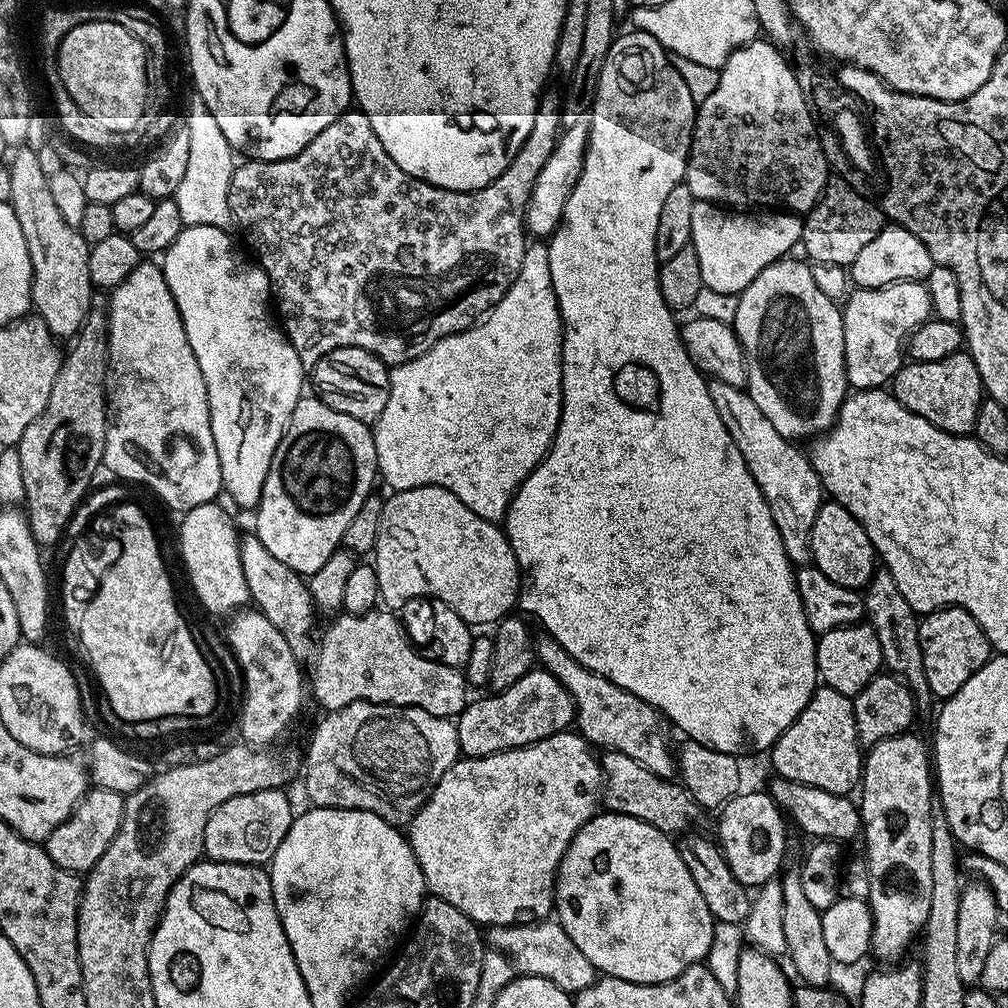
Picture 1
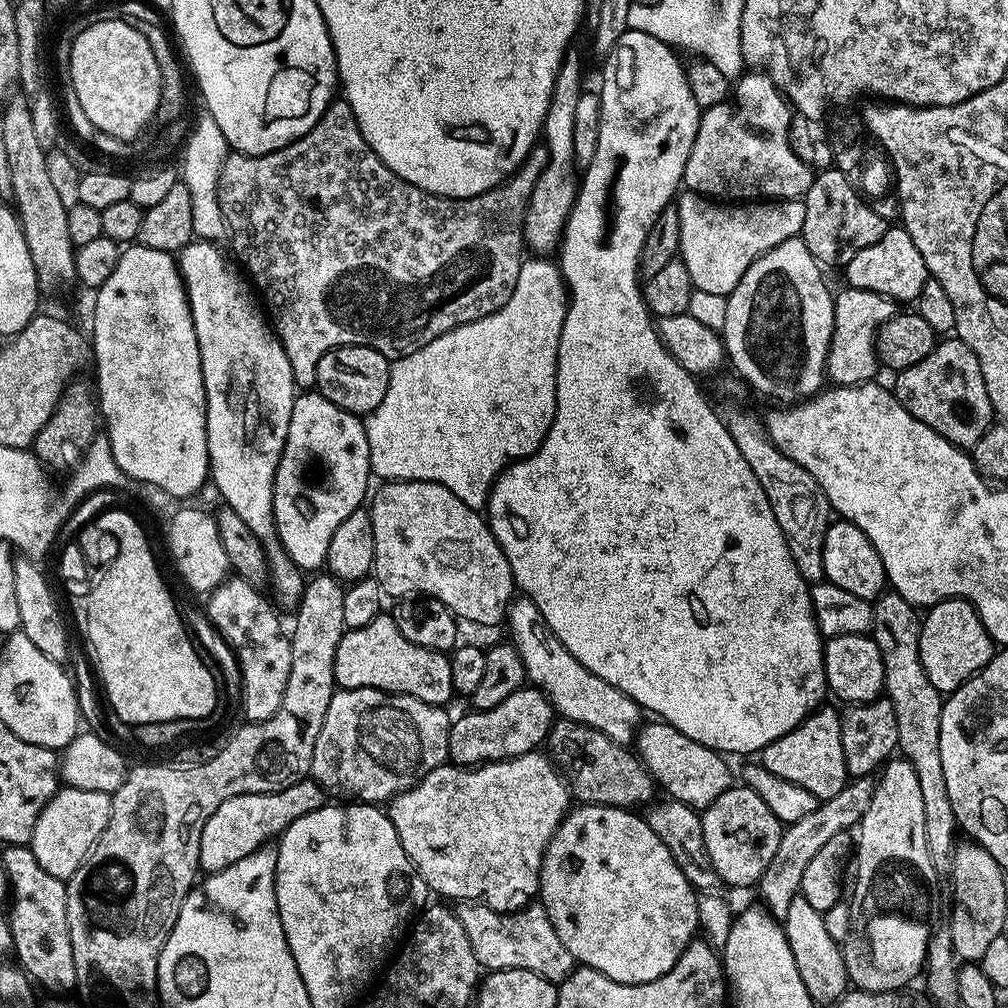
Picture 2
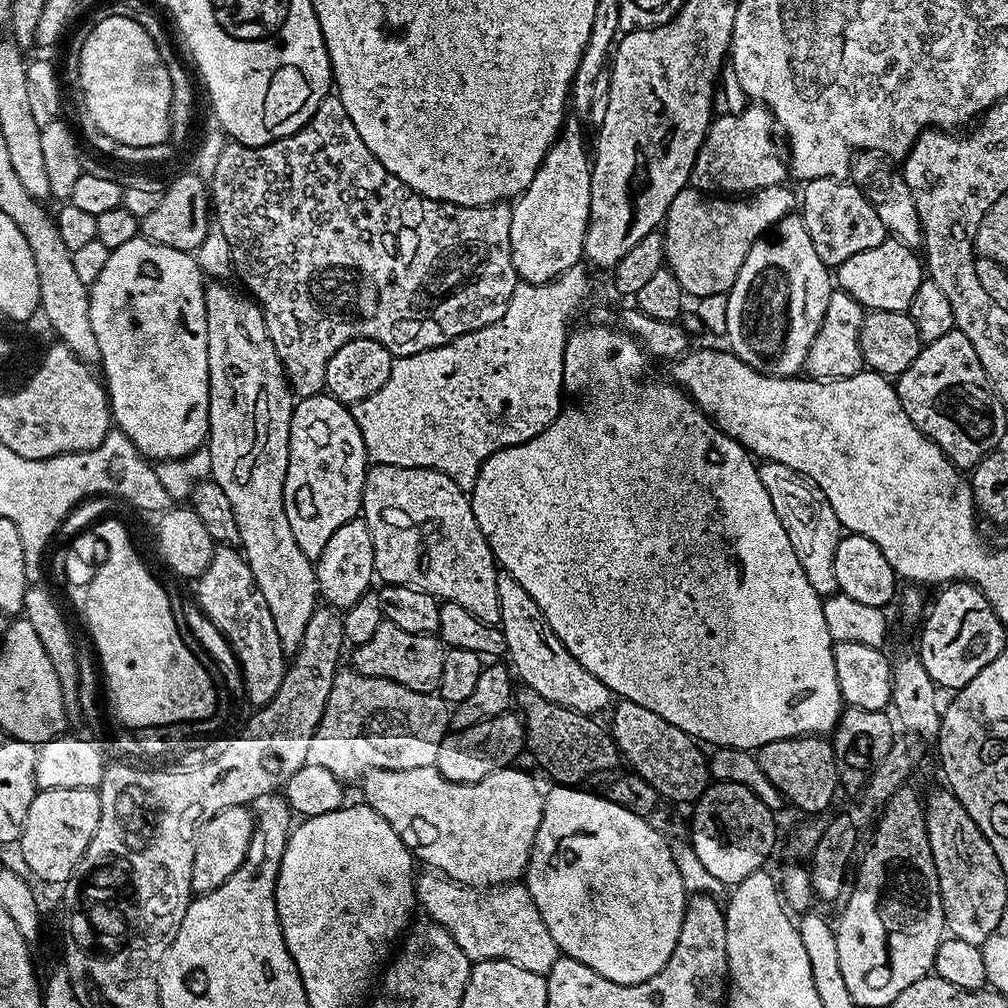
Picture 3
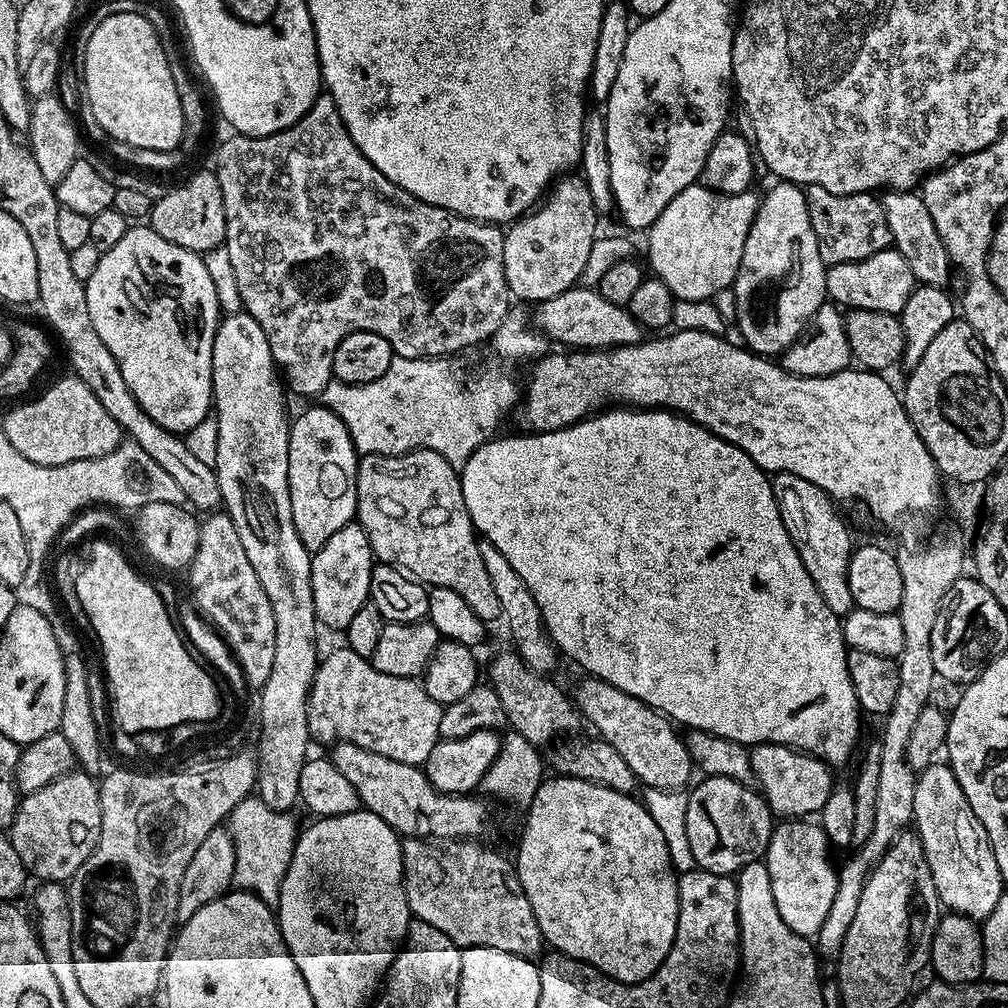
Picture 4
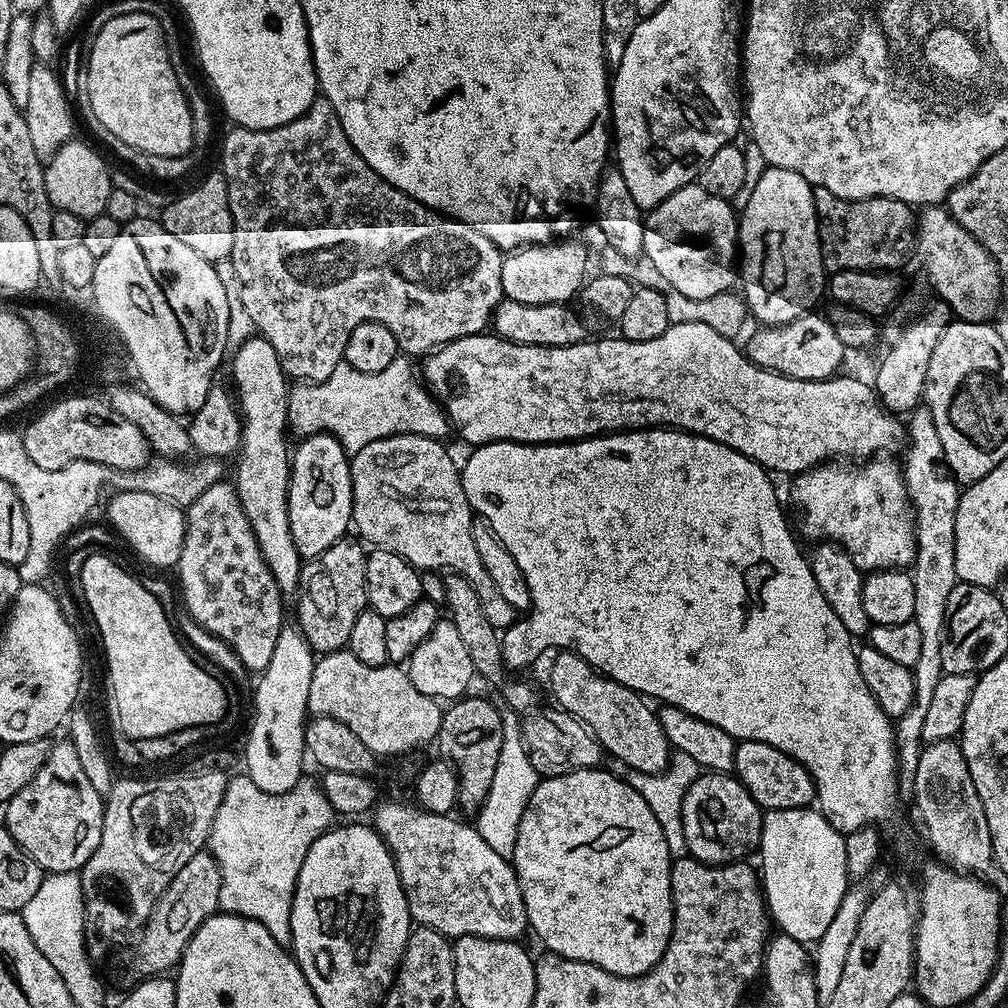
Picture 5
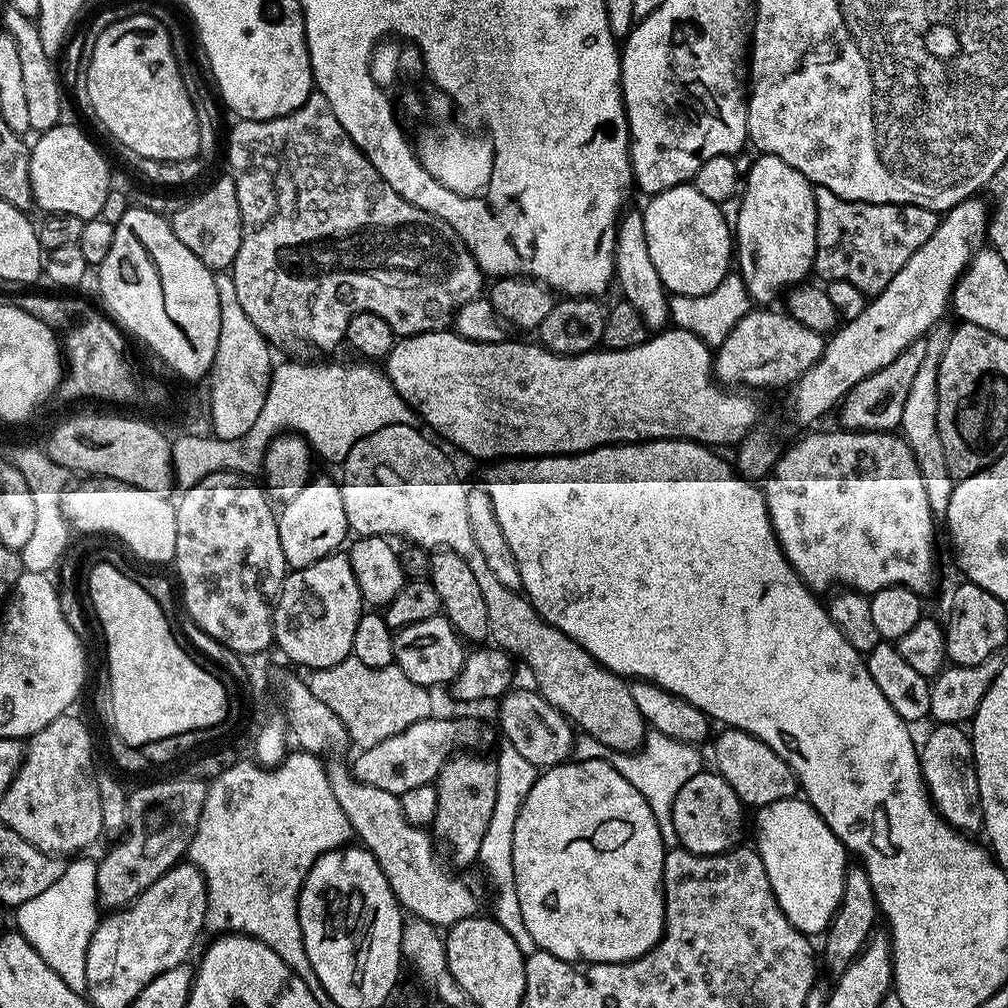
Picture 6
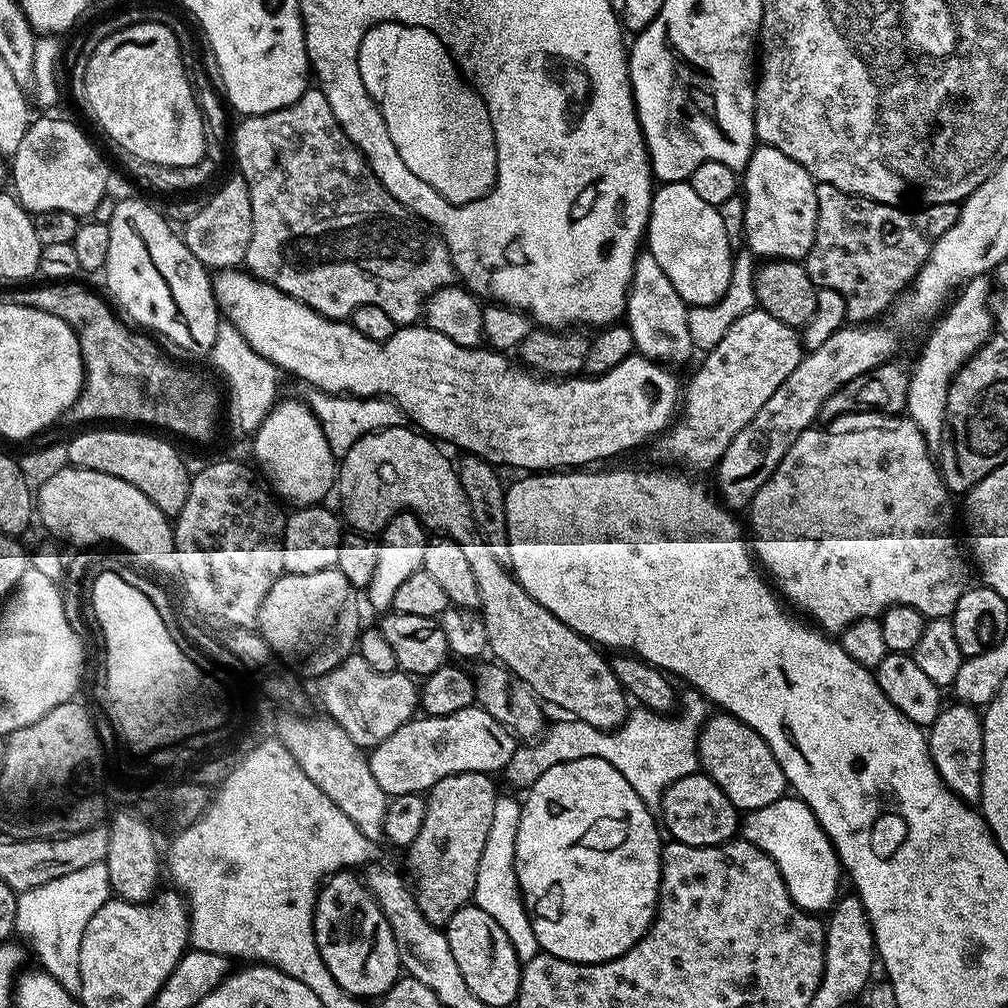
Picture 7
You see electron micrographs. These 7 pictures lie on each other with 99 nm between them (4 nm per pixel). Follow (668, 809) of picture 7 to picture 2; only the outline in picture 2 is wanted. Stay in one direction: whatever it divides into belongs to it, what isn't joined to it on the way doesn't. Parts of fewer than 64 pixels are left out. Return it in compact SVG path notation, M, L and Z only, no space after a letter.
M747 786L727 788L714 798L714 802L710 802L708 808L703 809L700 821L710 862L714 862L714 870L721 881L736 888L759 885L766 866L770 866L770 858L774 858L774 853L778 851L782 831L782 823L759 794Z

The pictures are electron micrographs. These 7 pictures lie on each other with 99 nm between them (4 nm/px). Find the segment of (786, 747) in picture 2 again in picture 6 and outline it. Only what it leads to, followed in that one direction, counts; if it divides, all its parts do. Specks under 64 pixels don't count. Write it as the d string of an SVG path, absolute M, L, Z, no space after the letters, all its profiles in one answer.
M725 727L721 732L724 733L717 738L716 745L712 748L716 755L714 768L728 783L730 790L738 794L741 804L755 810L770 802L791 800L797 795L796 775L786 762L782 762L782 758L778 758L778 754L774 754L774 750L770 750L770 746L766 746L766 742L737 728Z

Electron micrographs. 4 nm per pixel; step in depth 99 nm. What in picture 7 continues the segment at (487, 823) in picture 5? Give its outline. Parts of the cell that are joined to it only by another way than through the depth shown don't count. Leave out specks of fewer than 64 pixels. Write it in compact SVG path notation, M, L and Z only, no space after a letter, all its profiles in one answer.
M497 795L494 806L494 823L490 826L486 847L482 849L482 859L478 861L478 882L474 886L472 900L476 907L486 910L498 926L502 926L506 938L510 938L510 946L514 946L514 954L521 962L534 958L542 950L538 938L534 934L534 926L528 917L524 905L524 895L520 892L516 877L516 835L520 821L519 799L512 796Z

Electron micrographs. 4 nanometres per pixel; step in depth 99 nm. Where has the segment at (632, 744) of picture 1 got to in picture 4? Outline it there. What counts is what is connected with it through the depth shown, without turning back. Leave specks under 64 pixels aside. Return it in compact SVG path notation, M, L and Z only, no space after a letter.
M481 539L480 553L482 562L486 566L486 574L490 574L494 594L498 594L503 623L508 623L508 628L512 631L511 647L522 658L522 662L526 662L526 666L530 666L530 670L541 674L552 674L556 668L558 649L556 643L552 641L552 637L546 634L544 619L538 610L538 602L534 602L534 594L530 594L530 590L526 590L526 582L522 582L522 578L518 578L518 570L514 570L514 566L510 566L510 562L506 562L506 557L503 556L502 550L498 550L498 546Z

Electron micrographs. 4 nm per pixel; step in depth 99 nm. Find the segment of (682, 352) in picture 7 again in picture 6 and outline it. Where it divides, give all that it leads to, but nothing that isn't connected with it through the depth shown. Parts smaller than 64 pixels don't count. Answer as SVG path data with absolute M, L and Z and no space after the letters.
M639 210L625 211L617 223L616 230L616 282L624 294L623 299L635 306L642 314L651 331L659 331L669 323L669 293L658 276L658 270L650 259L649 247L646 243L645 220Z

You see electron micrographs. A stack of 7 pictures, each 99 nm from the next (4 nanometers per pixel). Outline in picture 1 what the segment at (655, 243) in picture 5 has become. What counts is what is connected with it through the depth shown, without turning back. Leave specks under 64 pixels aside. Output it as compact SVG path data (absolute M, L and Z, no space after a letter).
M696 200L690 218L690 247L698 254L704 286L739 297L766 266L785 259L791 253L788 251L800 244L803 229L803 219L787 210L764 210L753 214L748 210L729 210L709 200Z

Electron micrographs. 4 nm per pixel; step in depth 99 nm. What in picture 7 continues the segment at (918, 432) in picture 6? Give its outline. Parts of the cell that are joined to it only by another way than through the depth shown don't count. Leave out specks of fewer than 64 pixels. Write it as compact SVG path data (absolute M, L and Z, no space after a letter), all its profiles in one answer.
M987 275L975 276L969 280L947 305L943 315L931 325L932 333L929 334L916 365L910 368L906 416L914 422L914 426L918 426L918 430L922 430L922 438L929 449L939 449L944 443L946 402L952 380L960 367L994 335L993 300L994 284Z

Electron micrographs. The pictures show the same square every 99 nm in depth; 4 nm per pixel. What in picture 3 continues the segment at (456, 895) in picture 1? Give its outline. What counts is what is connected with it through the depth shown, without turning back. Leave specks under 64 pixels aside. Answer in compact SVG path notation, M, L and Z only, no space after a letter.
M418 766L414 770L371 768L365 772L358 787L364 791L363 803L375 810L398 834L401 845L407 848L429 869L467 888L499 888L519 881L528 869L530 850L542 822L545 793L520 769L509 766L494 774L486 774L478 782L450 782L435 766Z

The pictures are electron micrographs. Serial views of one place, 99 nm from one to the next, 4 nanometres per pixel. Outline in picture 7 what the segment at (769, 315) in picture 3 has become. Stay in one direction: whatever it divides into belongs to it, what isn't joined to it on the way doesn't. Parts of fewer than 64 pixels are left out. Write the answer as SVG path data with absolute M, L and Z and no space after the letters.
M760 144L752 149L752 156L748 159L747 166L742 170L742 200L744 196L744 236L748 239L746 248L752 252L756 258L764 260L795 260L803 261L808 255L810 246L816 237L816 186L817 181L798 162L794 162L794 158L786 158L786 154L782 154L782 150L778 150L769 144Z

